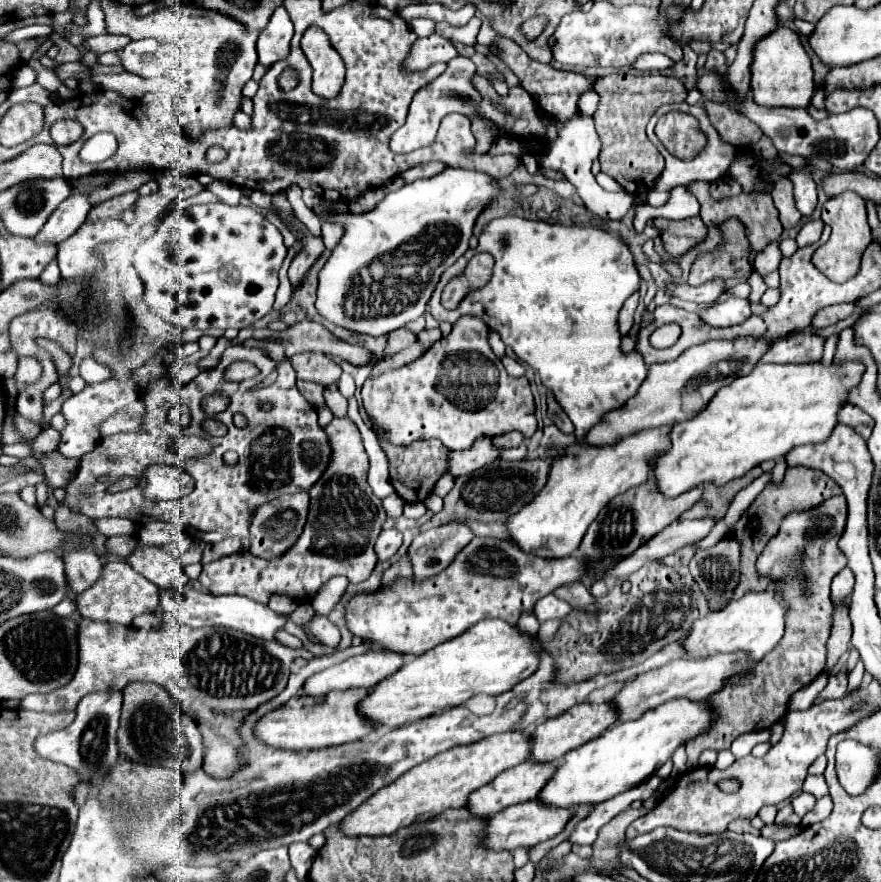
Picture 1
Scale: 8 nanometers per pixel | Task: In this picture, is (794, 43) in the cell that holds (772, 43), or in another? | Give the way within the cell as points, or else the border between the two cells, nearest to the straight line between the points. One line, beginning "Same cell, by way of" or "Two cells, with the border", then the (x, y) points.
Same cell, by way of (783, 42)

